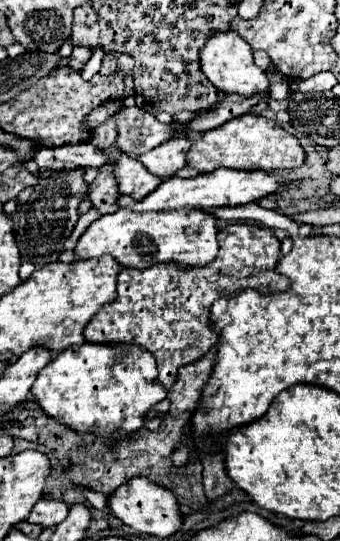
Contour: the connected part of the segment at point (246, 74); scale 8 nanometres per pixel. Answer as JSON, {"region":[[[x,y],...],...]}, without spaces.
{"region":[[[214,33],[200,51],[200,67],[206,79],[224,93],[238,93],[242,97],[254,97],[254,95],[270,95],[270,81],[266,77],[266,71],[262,71],[254,59],[252,59],[252,47],[236,33]]]}

